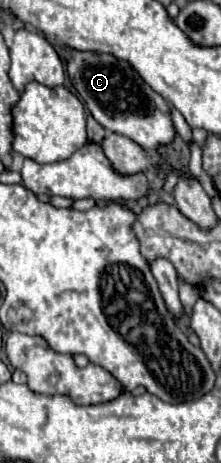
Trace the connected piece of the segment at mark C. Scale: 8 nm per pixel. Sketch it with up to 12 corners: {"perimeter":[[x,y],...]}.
{"perimeter":[[64,47],[68,77],[104,129],[156,151],[168,101],[130,63]]}

